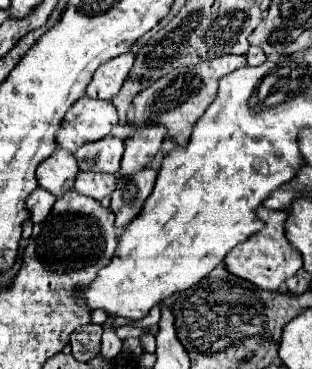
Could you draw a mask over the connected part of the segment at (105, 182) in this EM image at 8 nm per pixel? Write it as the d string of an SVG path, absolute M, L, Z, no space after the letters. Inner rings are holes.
M79 172L75 178L75 190L83 196L103 200L115 190L115 176L113 174L93 174L93 172Z

